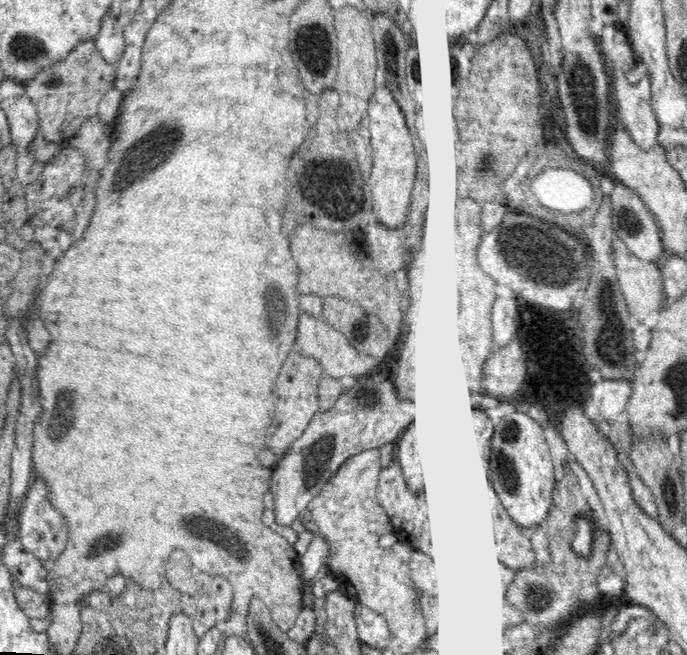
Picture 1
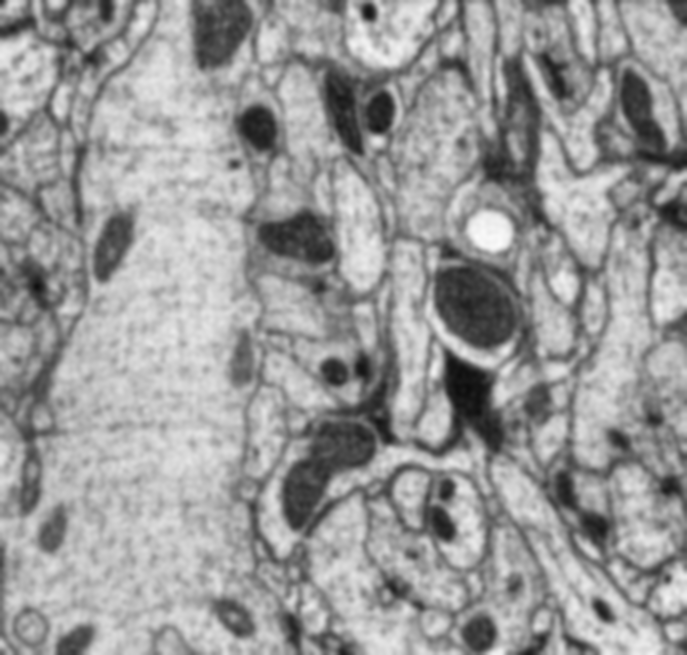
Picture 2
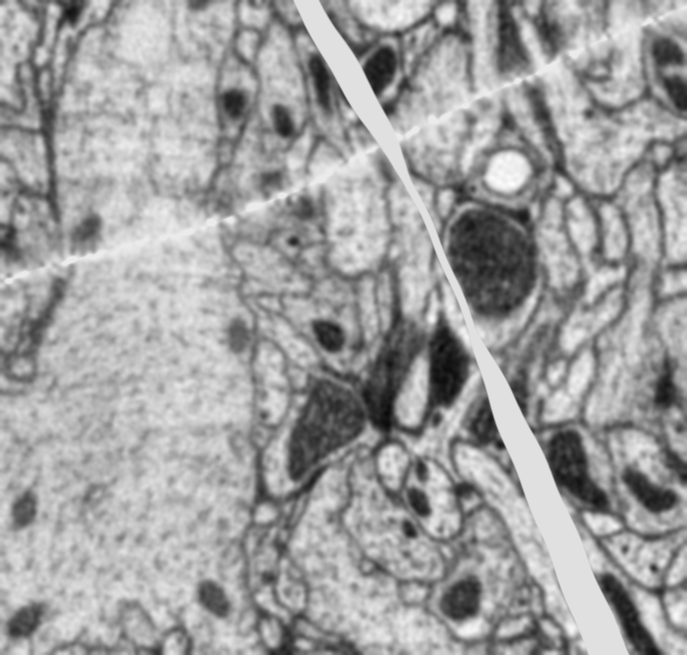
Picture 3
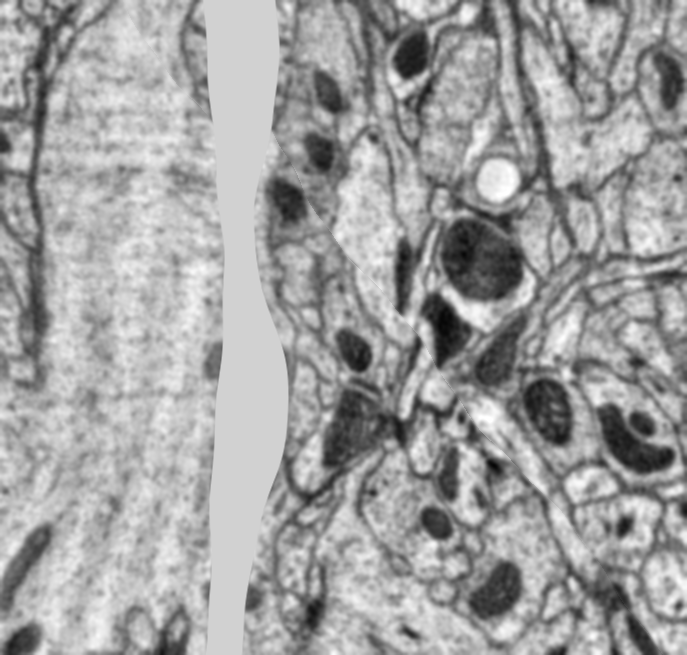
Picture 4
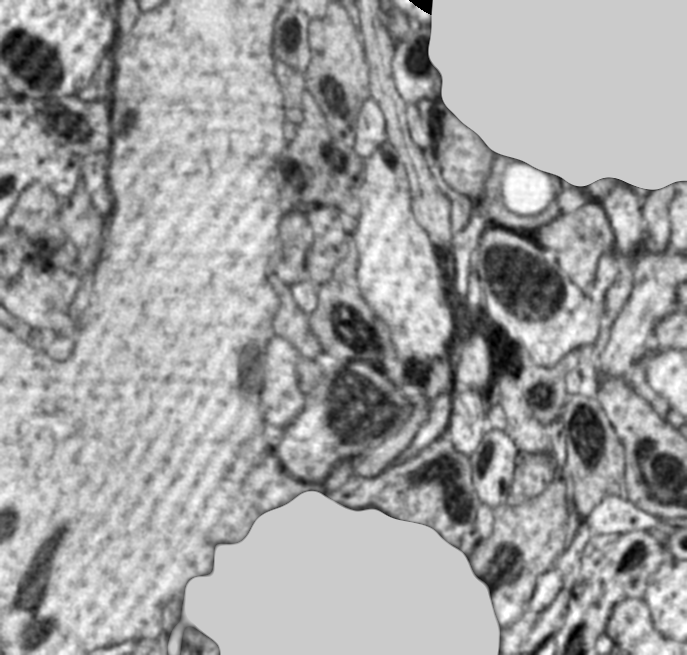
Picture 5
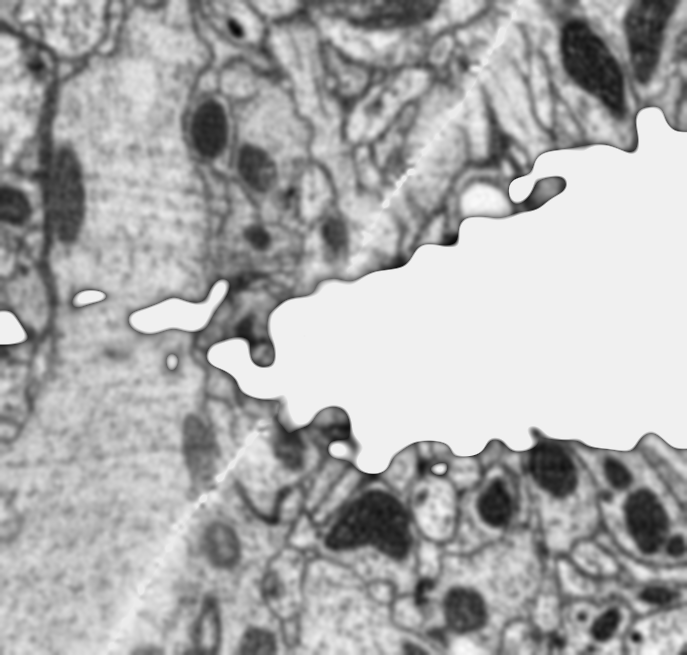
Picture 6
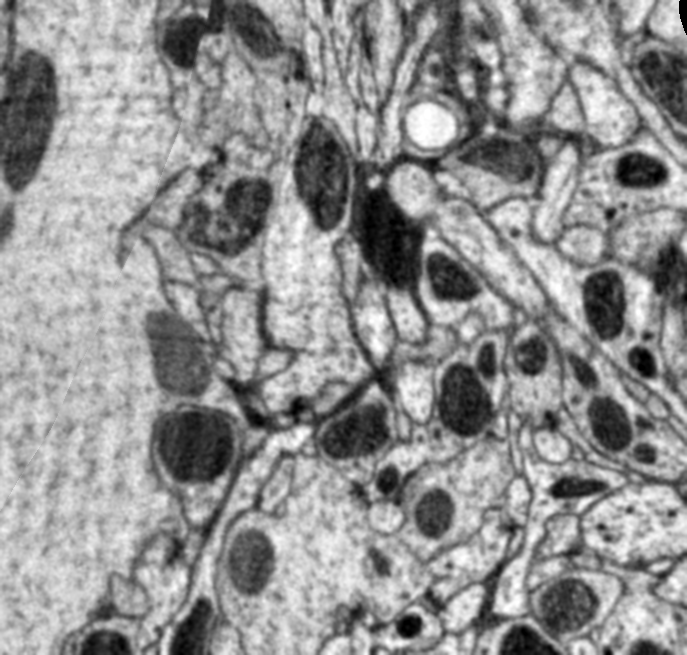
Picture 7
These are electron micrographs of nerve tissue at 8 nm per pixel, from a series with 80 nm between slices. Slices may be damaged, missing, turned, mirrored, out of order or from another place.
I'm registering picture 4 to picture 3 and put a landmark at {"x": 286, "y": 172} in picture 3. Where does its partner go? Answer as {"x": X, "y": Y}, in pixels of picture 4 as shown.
{"x": 336, "y": 145}

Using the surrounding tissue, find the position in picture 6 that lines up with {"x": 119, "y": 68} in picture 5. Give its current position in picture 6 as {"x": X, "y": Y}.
{"x": 56, "y": 144}

